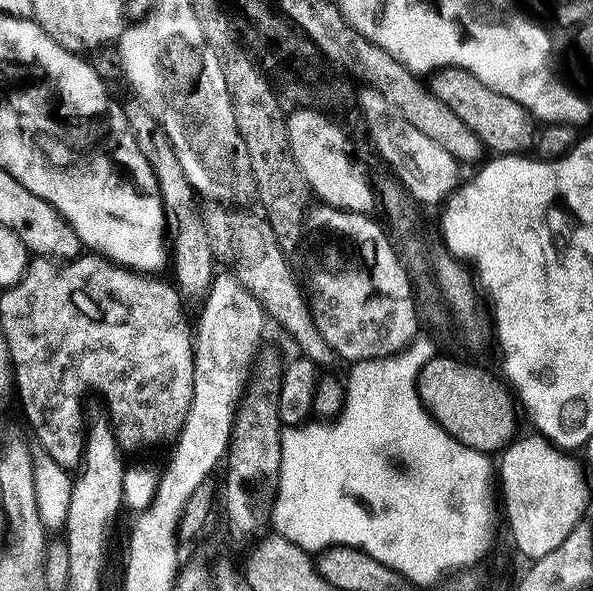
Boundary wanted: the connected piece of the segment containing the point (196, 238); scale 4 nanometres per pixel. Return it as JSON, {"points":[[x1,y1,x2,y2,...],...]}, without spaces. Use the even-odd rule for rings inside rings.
{"points":[[132,98,124,107,124,115,131,131,135,134,138,148,142,156,149,160,154,168,156,179,159,182,160,195,163,196,164,211,167,214,170,242,172,245,172,273,174,282,183,297,187,299,203,299,212,287,214,275,217,273,218,262,213,257,211,240,208,236,208,227,204,217,202,218,198,206,195,190,186,180,182,164,178,161,177,153,173,145,160,129,157,121,139,99]]}

